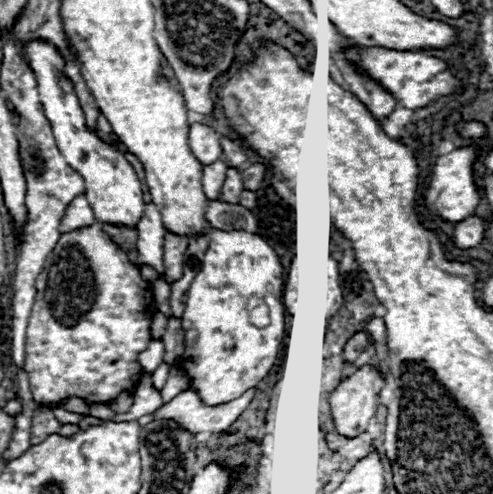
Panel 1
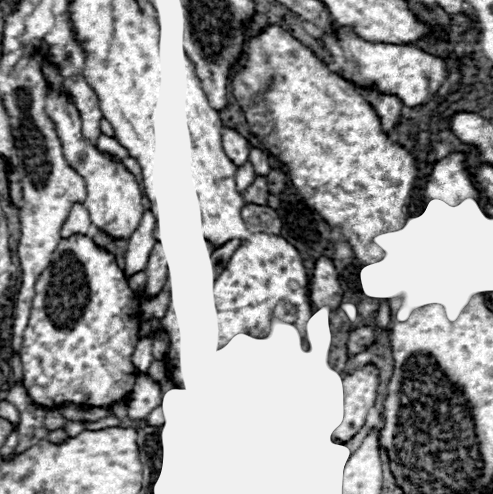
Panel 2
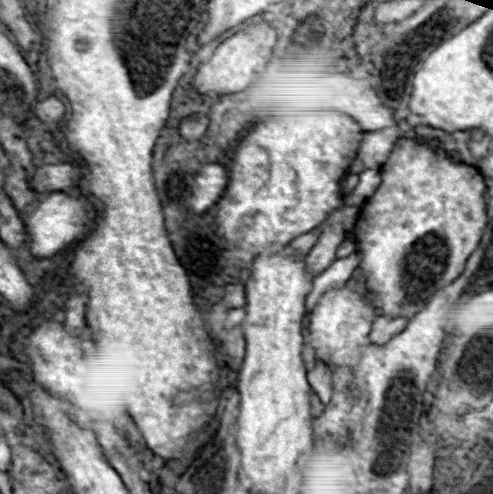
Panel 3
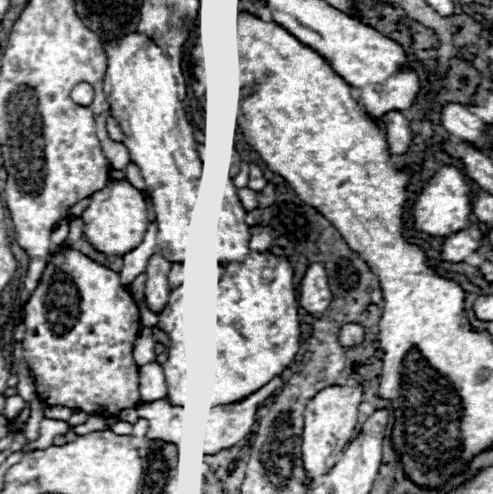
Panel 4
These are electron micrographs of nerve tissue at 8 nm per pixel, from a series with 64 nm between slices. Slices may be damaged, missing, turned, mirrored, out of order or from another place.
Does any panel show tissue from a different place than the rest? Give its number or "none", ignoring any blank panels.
none

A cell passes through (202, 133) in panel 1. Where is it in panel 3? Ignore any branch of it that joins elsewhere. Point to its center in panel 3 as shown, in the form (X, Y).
(235, 346)

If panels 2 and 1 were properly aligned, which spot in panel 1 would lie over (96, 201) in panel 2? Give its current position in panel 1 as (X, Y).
(97, 198)

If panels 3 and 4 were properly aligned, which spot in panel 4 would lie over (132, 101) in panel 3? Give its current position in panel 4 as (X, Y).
(418, 341)

